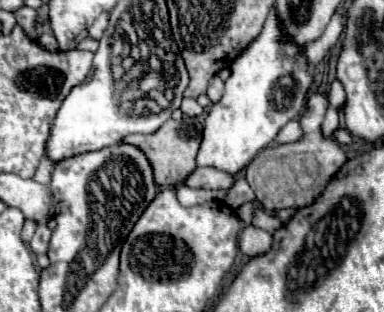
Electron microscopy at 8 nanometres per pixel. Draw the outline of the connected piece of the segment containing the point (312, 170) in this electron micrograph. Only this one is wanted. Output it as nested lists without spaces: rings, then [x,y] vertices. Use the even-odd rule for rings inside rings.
[[[312,93],[308,97],[306,111],[300,117],[304,139],[290,145],[274,145],[270,149],[264,149],[246,167],[246,179],[252,191],[256,191],[256,197],[286,197],[286,201],[304,203],[306,207],[312,205],[314,199],[326,189],[330,179],[346,163],[346,155],[340,149],[340,145],[332,137],[326,139],[320,133],[326,109],[328,109],[328,93]],[[278,191],[282,191],[282,195],[278,195]]]

